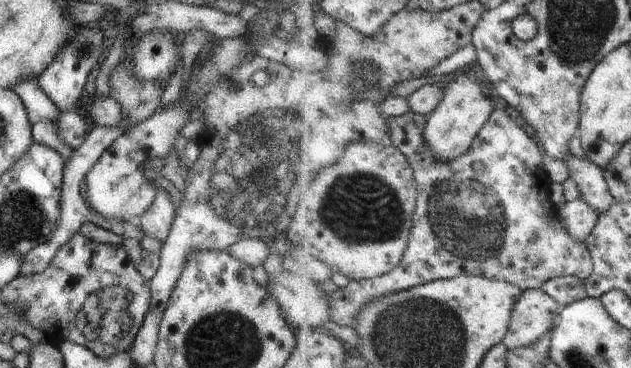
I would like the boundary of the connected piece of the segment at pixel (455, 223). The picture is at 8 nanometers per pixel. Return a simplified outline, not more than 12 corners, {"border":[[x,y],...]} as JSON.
{"border":[[501,105],[440,161],[425,115],[386,115],[418,204],[389,274],[335,291],[331,321],[461,275],[542,289],[590,278],[535,140]]}

